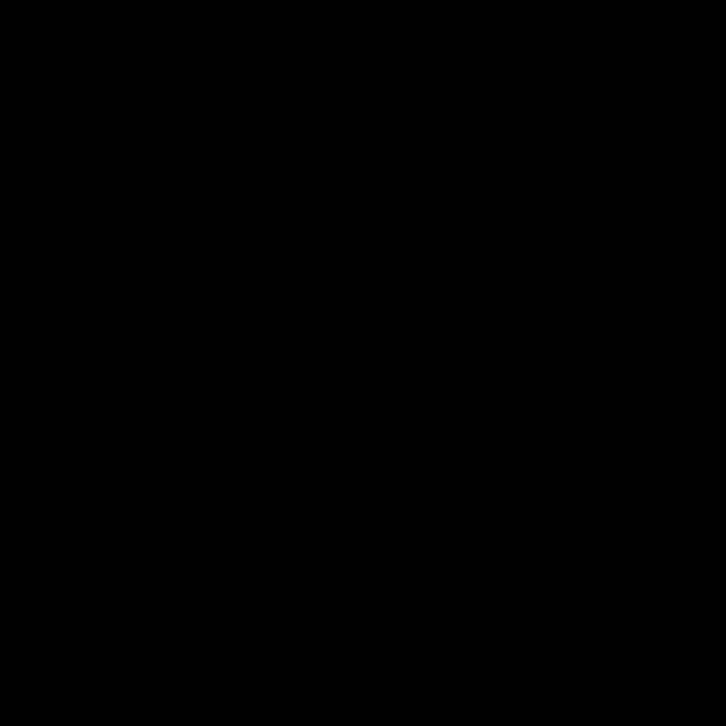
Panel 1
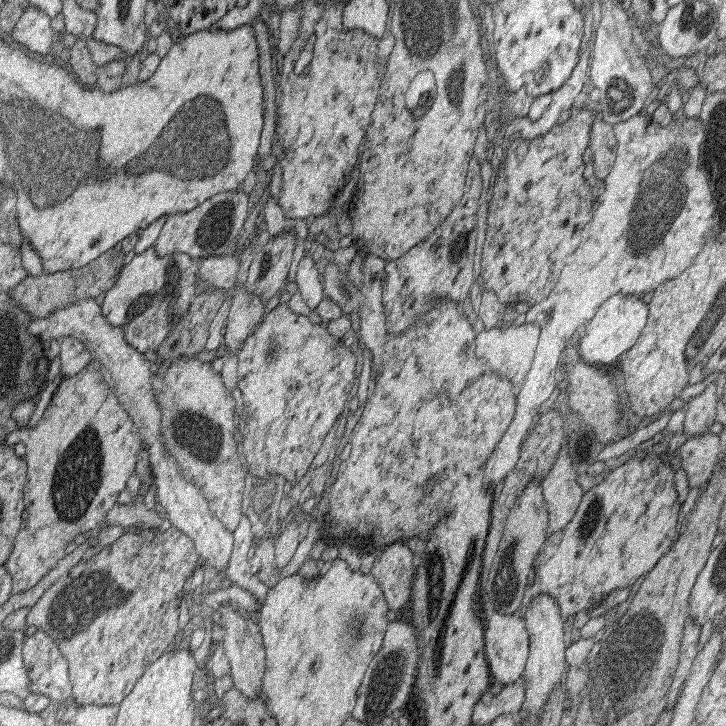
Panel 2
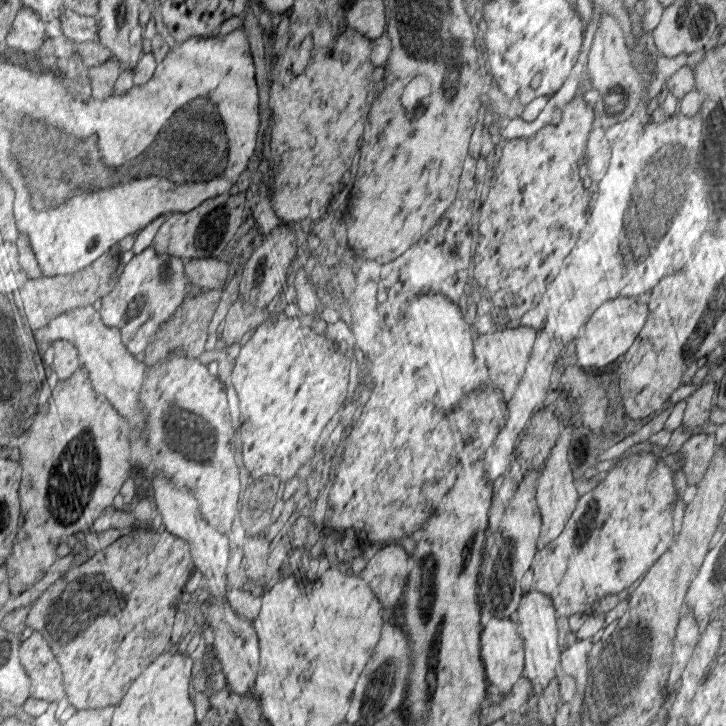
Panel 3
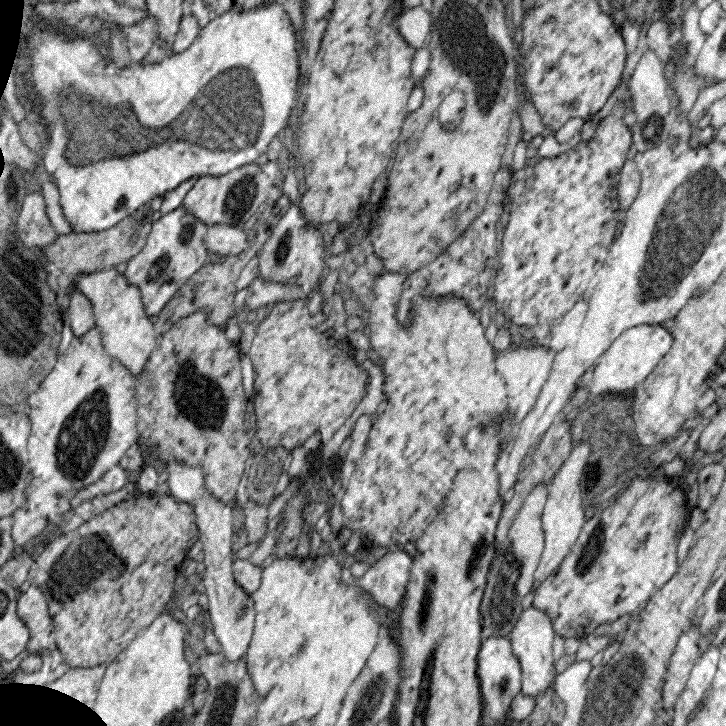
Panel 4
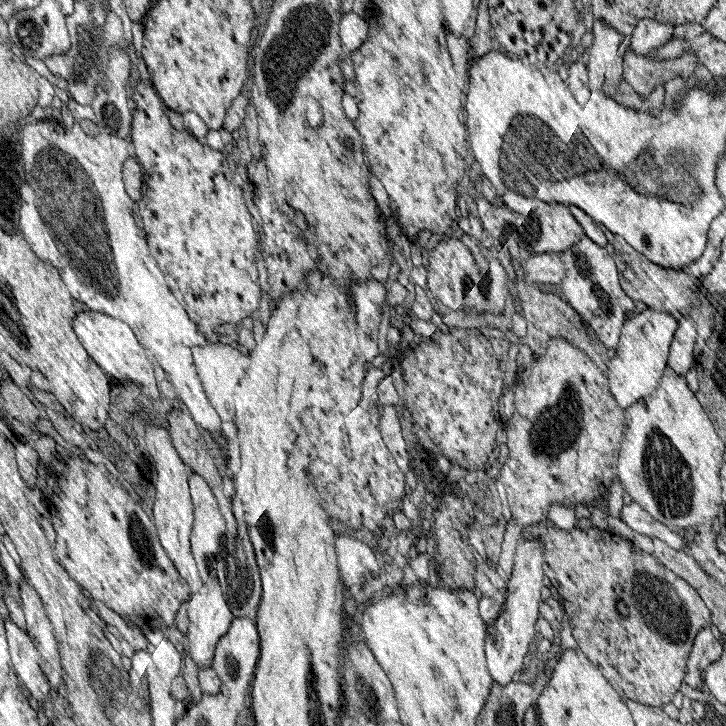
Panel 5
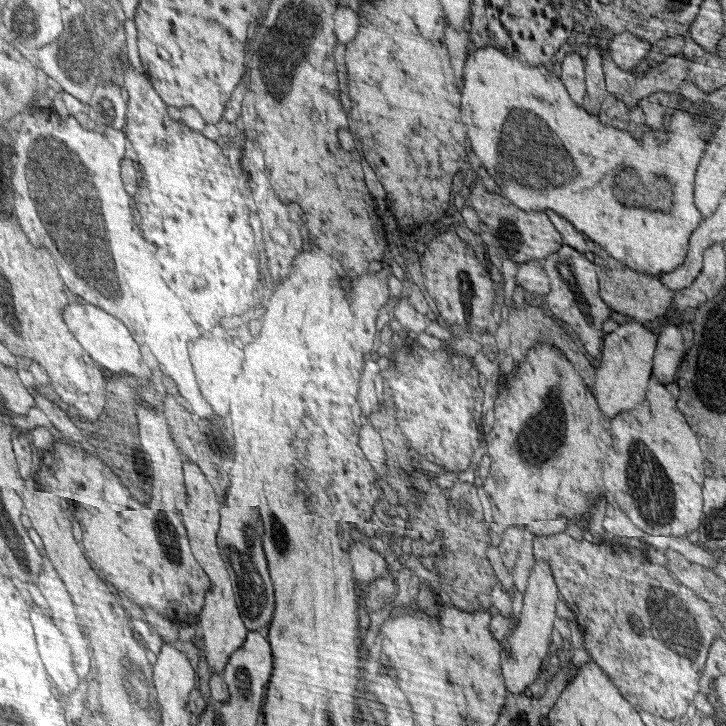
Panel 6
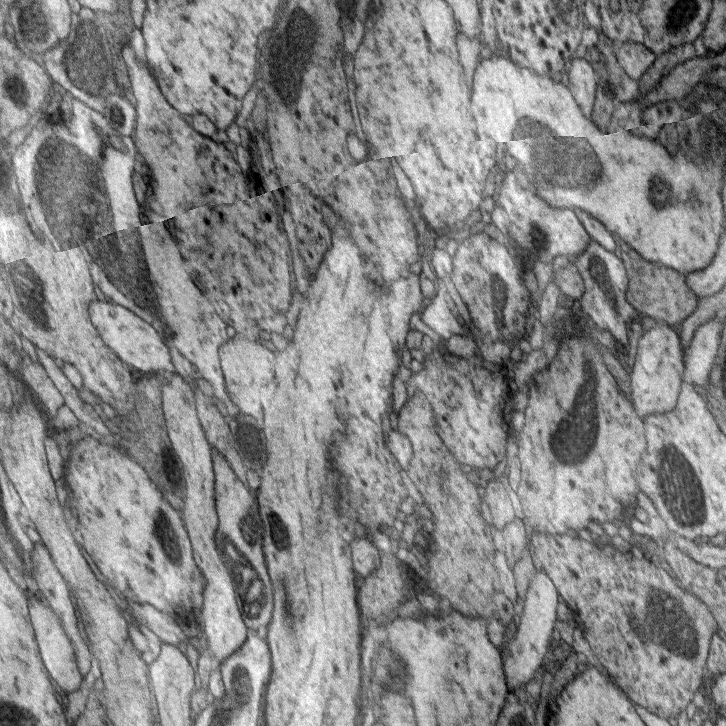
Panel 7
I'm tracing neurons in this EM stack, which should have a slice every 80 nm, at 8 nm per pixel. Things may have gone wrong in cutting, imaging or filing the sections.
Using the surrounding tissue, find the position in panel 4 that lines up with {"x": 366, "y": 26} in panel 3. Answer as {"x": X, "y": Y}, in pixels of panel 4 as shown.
{"x": 413, "y": 32}

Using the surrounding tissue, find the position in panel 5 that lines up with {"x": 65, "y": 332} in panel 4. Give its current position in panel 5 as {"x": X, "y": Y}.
{"x": 689, "y": 370}

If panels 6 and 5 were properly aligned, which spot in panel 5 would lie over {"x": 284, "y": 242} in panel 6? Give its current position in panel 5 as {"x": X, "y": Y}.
{"x": 293, "y": 252}

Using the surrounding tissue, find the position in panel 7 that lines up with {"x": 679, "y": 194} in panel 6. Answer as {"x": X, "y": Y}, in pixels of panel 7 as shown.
{"x": 706, "y": 193}

